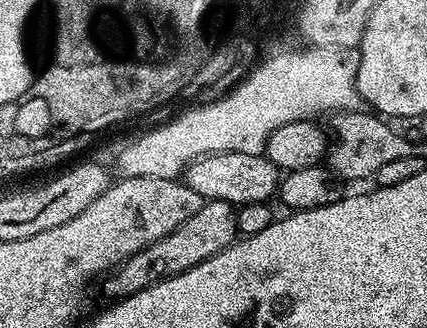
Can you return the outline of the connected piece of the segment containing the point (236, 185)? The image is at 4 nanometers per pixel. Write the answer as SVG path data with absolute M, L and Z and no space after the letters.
M252 150L244 152L216 152L210 156L202 156L199 160L194 160L183 173L183 183L191 190L195 190L195 194L199 194L205 200L222 200L234 206L242 204L263 204L278 195L279 185L282 173L267 159L264 154L257 156Z

